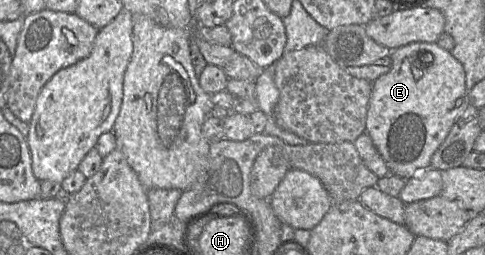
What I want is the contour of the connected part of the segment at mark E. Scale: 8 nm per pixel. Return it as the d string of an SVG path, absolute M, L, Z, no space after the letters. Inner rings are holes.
M415 42L397 53L391 53L391 59L390 71L372 82L366 133L390 173L410 179L415 174L432 168L432 155L469 105L465 71L450 51L435 42ZM423 52L433 54L431 64L422 63L420 55Z

